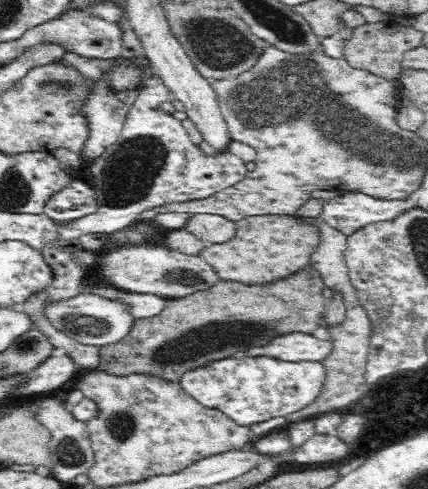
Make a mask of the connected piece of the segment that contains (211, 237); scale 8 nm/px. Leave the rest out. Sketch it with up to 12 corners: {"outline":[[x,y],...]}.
{"outline":[[195,214],[184,230],[202,243],[233,238],[235,223],[215,214]]}

